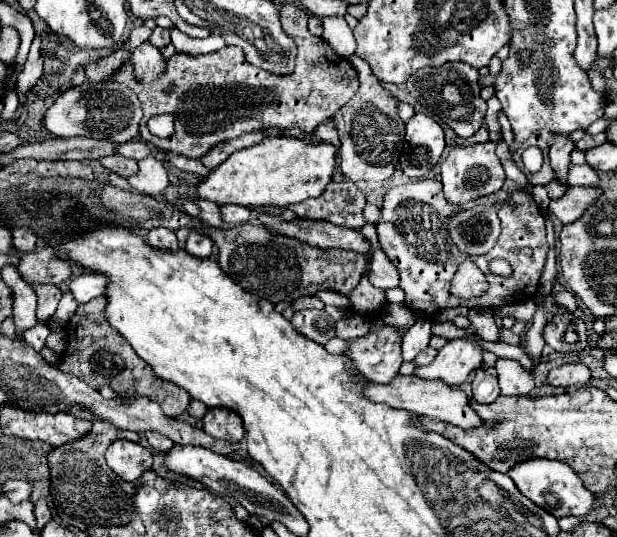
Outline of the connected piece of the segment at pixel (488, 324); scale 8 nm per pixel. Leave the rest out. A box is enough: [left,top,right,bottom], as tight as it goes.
[468,308,498,342]

